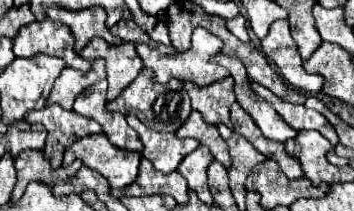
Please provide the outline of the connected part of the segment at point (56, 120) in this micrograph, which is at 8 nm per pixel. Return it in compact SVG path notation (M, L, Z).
M49 105L39 111L29 111L25 115L29 123L43 123L47 129L47 143L45 143L45 157L51 161L51 167L61 167L63 151L77 141L79 137L103 131L99 123L91 117L75 115L73 111L65 111L59 105Z

